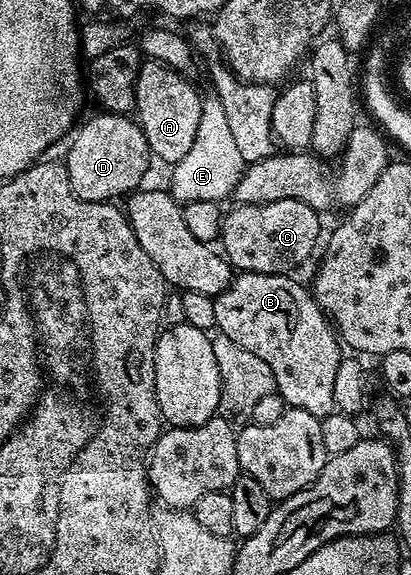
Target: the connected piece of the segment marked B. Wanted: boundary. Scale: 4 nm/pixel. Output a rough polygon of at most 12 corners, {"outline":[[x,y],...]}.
{"outline":[[237,272],[219,332],[270,363],[285,406],[338,409],[342,342],[282,273]]}

